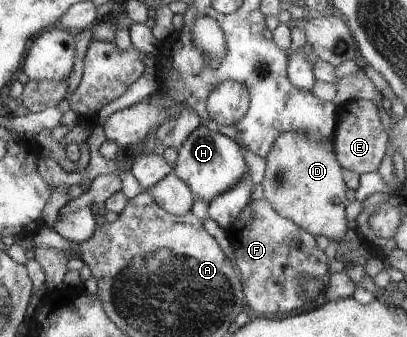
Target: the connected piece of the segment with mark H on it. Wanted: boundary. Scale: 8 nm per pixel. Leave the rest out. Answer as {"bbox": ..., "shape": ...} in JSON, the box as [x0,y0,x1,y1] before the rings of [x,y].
{"bbox":[173,125,248,203],"shape":[[[201,125],[188,136],[182,147],[177,149],[177,160],[173,171],[176,177],[188,184],[195,198],[210,203],[217,195],[227,192],[246,176],[248,166],[244,161],[242,148],[233,139]]]}

